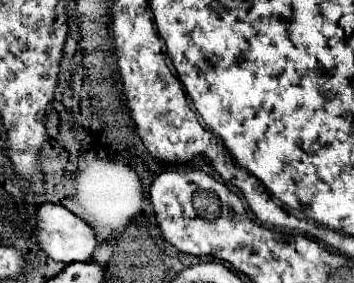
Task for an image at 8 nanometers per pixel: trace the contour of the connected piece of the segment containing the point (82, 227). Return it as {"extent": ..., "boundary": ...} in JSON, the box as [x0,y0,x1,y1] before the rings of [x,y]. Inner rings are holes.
{"extent":[37,204,99,264],"boundary":[[[41,204],[37,210],[37,242],[47,252],[47,256],[65,264],[89,262],[99,244],[95,230],[83,218],[57,204]]]}

